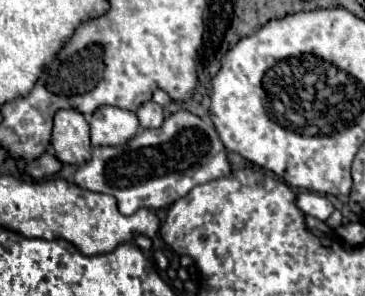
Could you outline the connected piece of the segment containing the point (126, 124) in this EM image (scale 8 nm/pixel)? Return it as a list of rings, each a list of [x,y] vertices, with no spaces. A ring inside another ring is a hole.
[[[99,107],[91,117],[91,145],[123,145],[139,133],[139,119],[133,111],[119,107]]]

